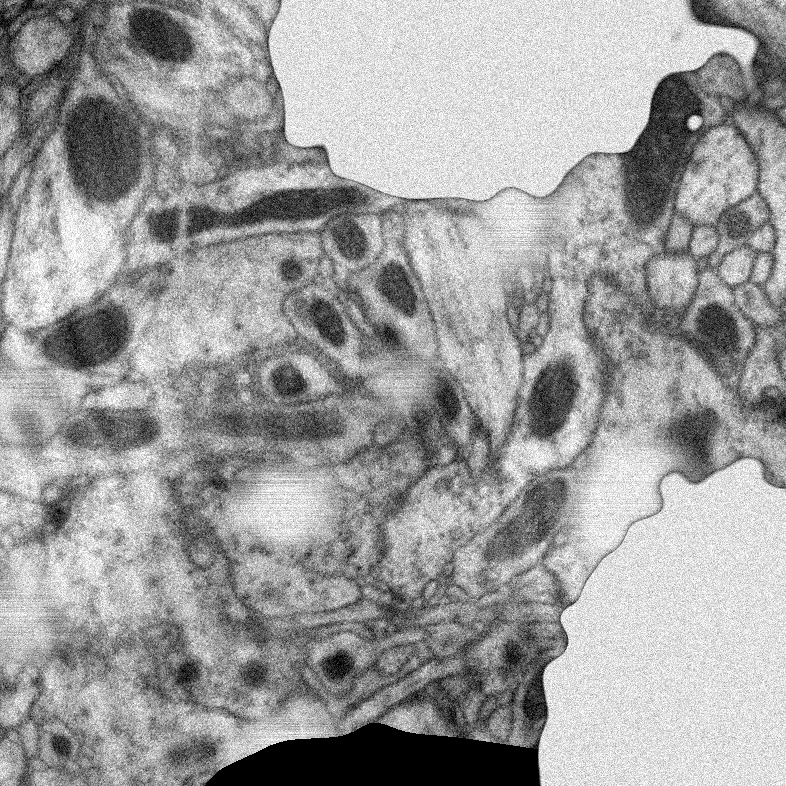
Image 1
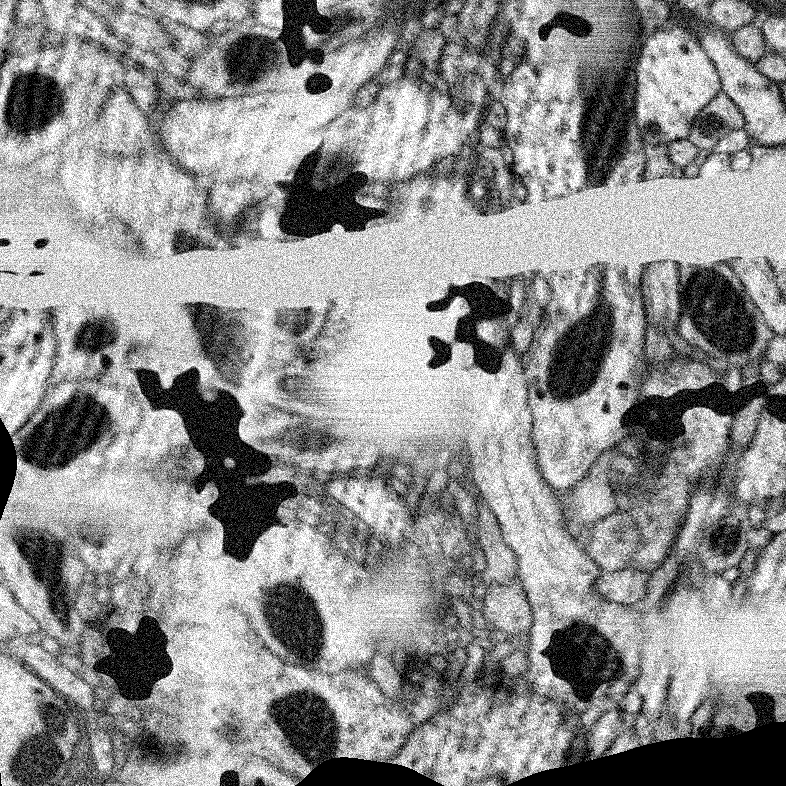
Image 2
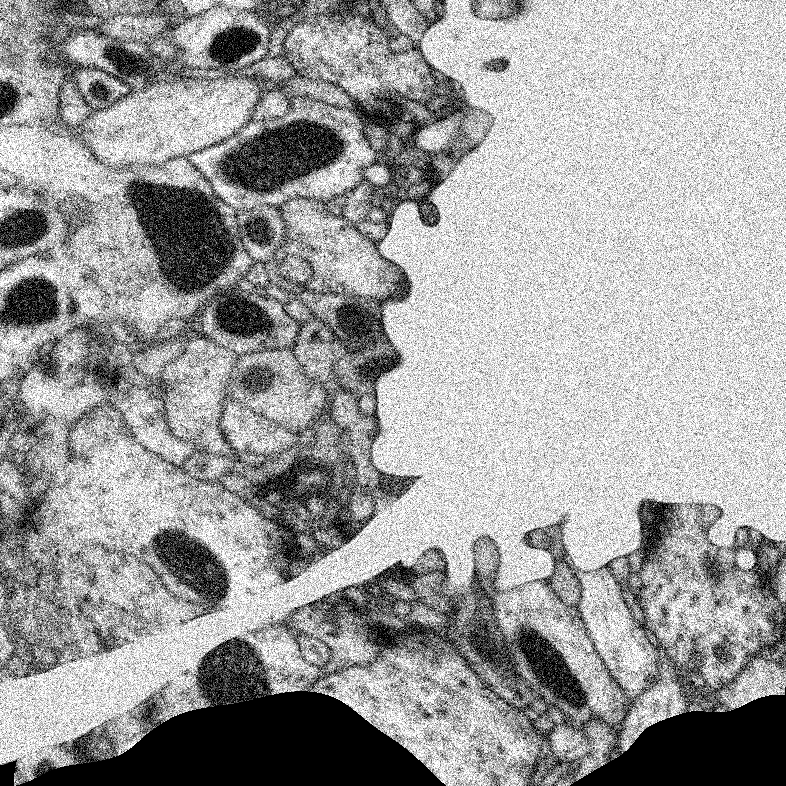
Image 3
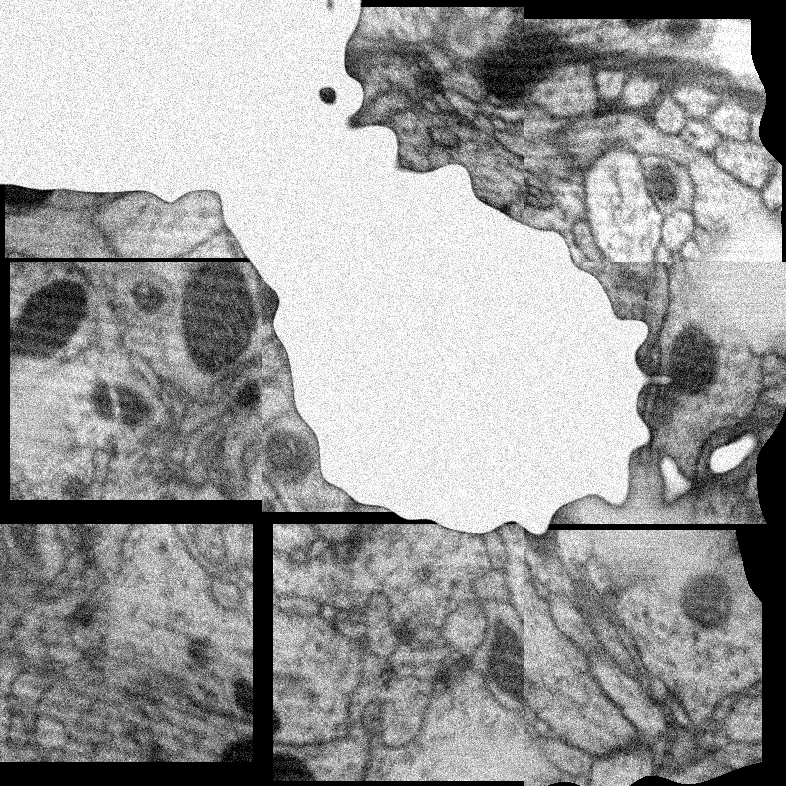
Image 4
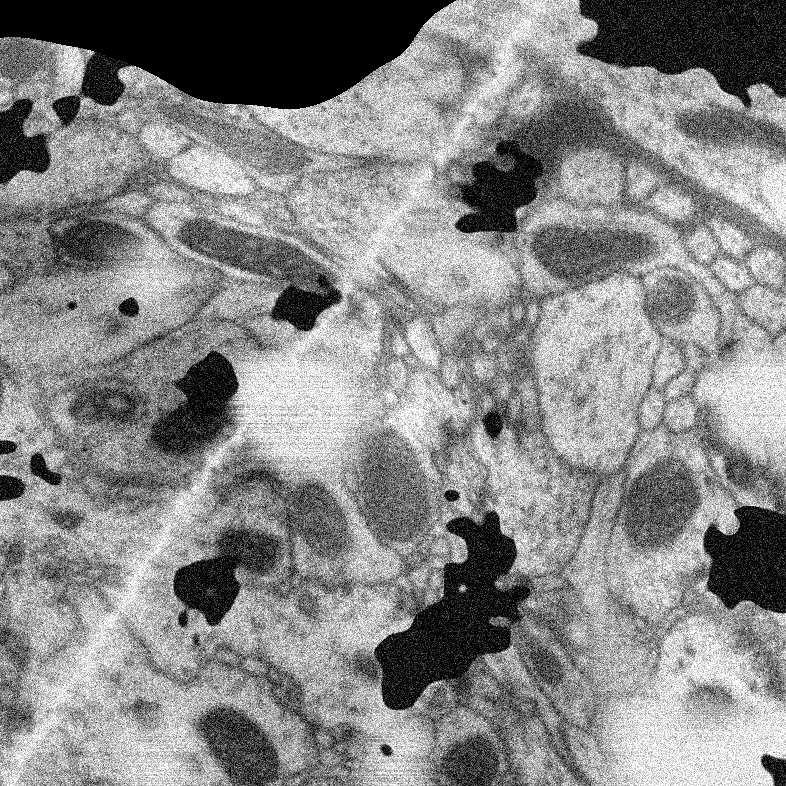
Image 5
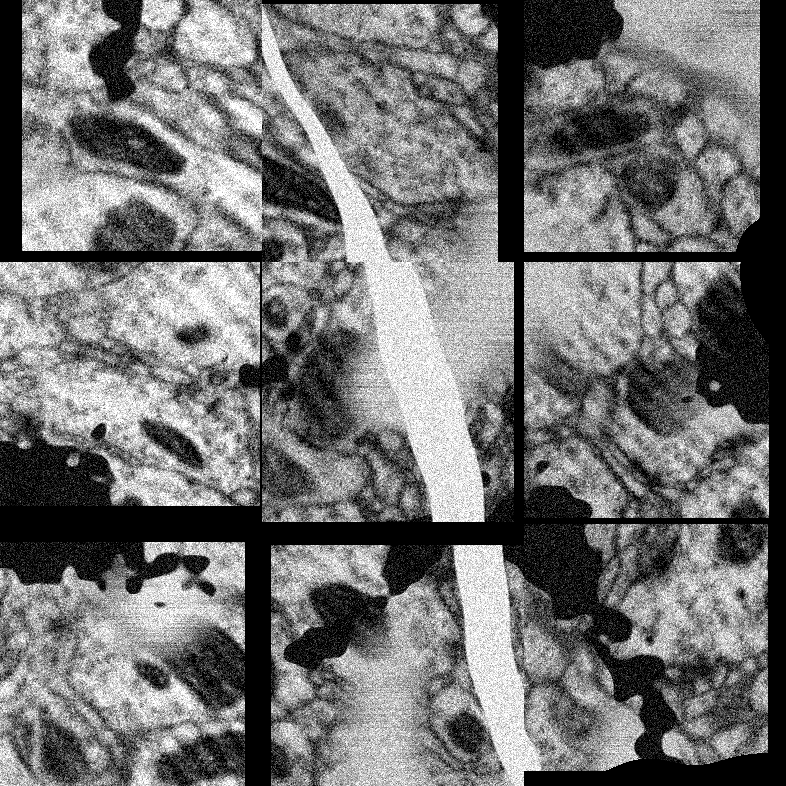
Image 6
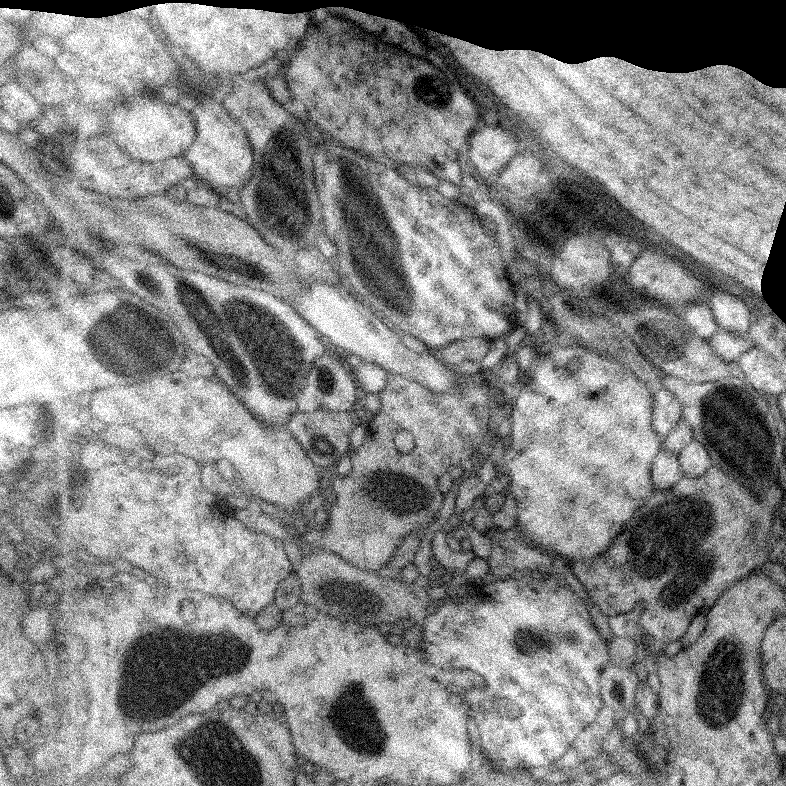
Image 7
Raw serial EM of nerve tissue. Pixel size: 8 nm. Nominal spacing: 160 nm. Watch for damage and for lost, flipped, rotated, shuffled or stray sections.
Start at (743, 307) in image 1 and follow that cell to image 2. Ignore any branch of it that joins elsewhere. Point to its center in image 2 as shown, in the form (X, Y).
(758, 277)

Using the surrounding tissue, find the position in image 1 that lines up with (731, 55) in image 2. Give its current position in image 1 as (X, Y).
(776, 161)

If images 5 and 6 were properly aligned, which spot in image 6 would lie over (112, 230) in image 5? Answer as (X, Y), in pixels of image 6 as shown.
(126, 120)

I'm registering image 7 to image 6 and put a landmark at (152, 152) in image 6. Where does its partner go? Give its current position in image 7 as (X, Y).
(163, 270)

